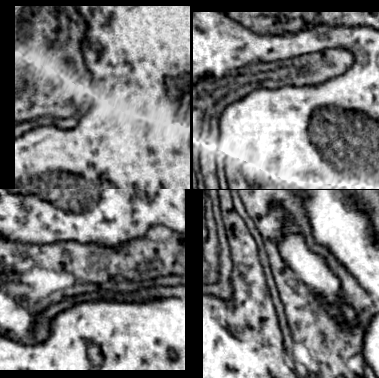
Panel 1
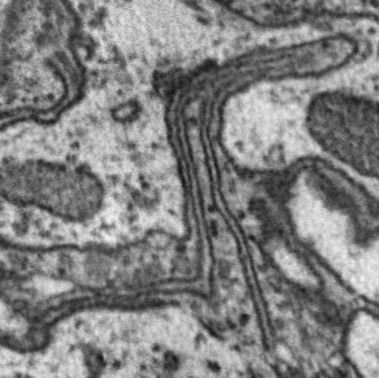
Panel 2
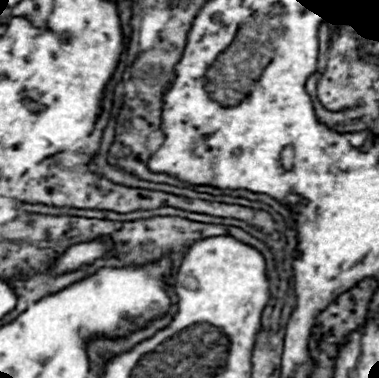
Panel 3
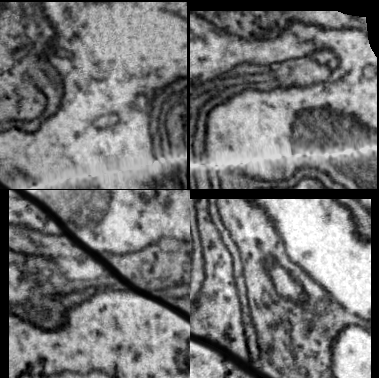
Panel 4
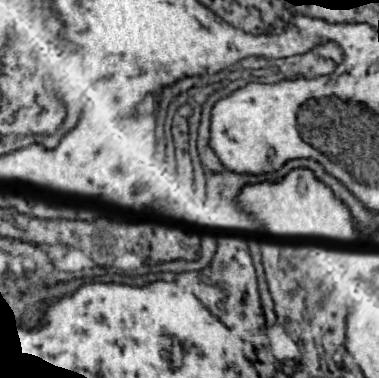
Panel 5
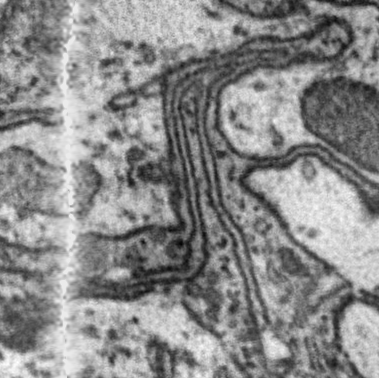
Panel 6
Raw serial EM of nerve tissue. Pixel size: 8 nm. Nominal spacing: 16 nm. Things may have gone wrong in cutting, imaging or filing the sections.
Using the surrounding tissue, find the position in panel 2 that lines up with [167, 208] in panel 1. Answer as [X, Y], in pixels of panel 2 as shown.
[166, 215]

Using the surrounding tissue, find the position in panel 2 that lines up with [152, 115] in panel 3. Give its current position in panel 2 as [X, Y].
[134, 251]

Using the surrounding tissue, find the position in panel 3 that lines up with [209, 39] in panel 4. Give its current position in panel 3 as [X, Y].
[332, 282]

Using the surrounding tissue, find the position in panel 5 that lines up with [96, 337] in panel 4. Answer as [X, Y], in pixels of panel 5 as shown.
[80, 335]

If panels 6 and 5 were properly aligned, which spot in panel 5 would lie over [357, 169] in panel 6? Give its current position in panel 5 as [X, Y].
[349, 184]

